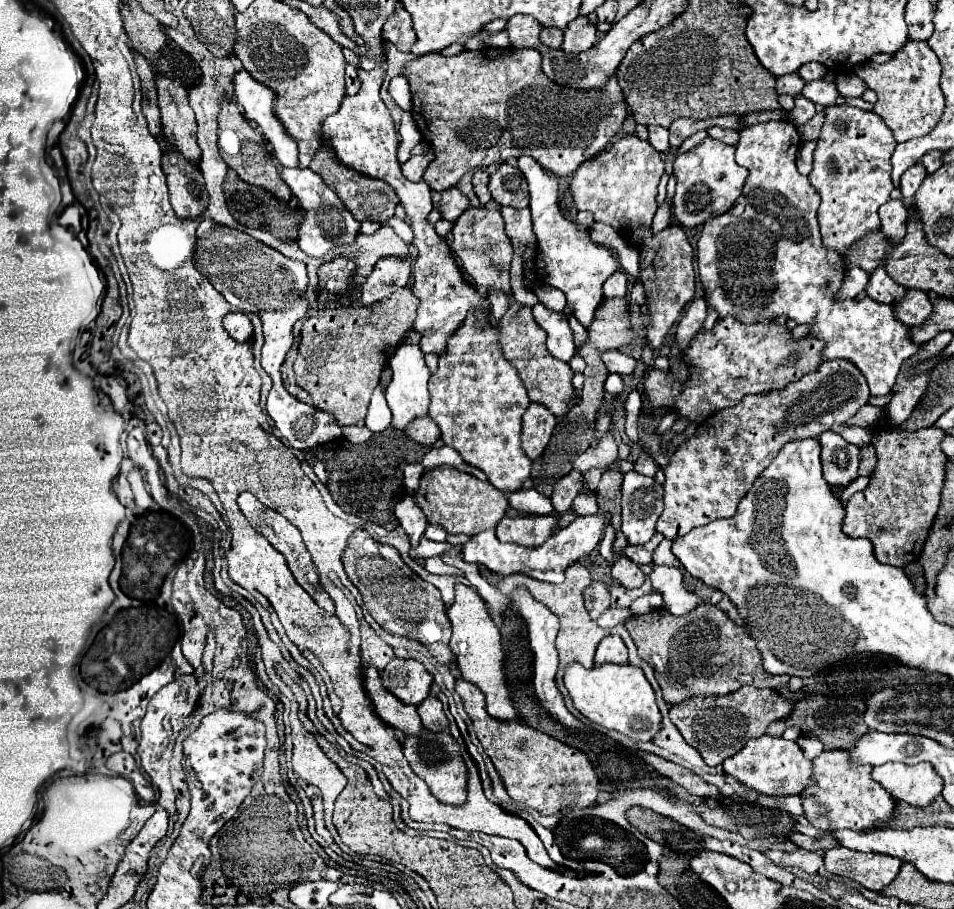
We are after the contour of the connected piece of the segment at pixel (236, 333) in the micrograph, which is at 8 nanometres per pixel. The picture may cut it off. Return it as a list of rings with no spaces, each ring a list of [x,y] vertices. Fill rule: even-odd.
[[[242,311],[226,313],[222,319],[222,325],[234,341],[248,341],[252,337],[252,323]]]

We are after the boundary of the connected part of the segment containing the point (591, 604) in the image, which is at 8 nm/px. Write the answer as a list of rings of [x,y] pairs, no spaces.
[[[594,581],[584,589],[584,605],[590,617],[596,621],[610,607],[610,593],[604,581]]]

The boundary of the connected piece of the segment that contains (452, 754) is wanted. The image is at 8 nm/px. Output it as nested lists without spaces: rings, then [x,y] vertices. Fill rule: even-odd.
[[[422,729],[416,735],[404,735],[402,739],[402,753],[406,757],[406,761],[410,763],[412,771],[426,781],[426,785],[430,787],[432,795],[448,805],[462,805],[462,801],[466,799],[466,781],[468,781],[468,771],[466,765],[460,757],[460,747],[454,741],[454,737],[448,731],[440,731],[434,733],[430,729]]]

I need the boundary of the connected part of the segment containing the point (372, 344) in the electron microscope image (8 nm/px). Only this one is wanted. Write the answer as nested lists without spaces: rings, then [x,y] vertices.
[[[402,287],[394,291],[392,297],[370,307],[338,305],[318,309],[316,315],[304,321],[300,331],[298,355],[294,361],[296,385],[308,391],[312,405],[330,413],[340,427],[356,425],[366,415],[370,395],[380,381],[382,369],[404,341],[406,333],[414,329],[418,305],[420,301],[410,287]]]

